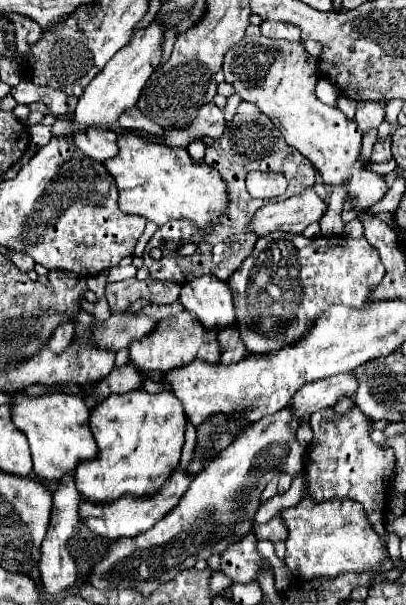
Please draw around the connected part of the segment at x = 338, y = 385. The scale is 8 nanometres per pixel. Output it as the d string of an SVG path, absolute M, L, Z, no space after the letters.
M351 372L347 374L337 374L331 378L321 378L317 382L309 382L293 394L293 400L289 400L289 408L293 414L297 414L297 422L301 424L305 416L335 406L335 402L341 396L351 394L357 388L357 380Z

